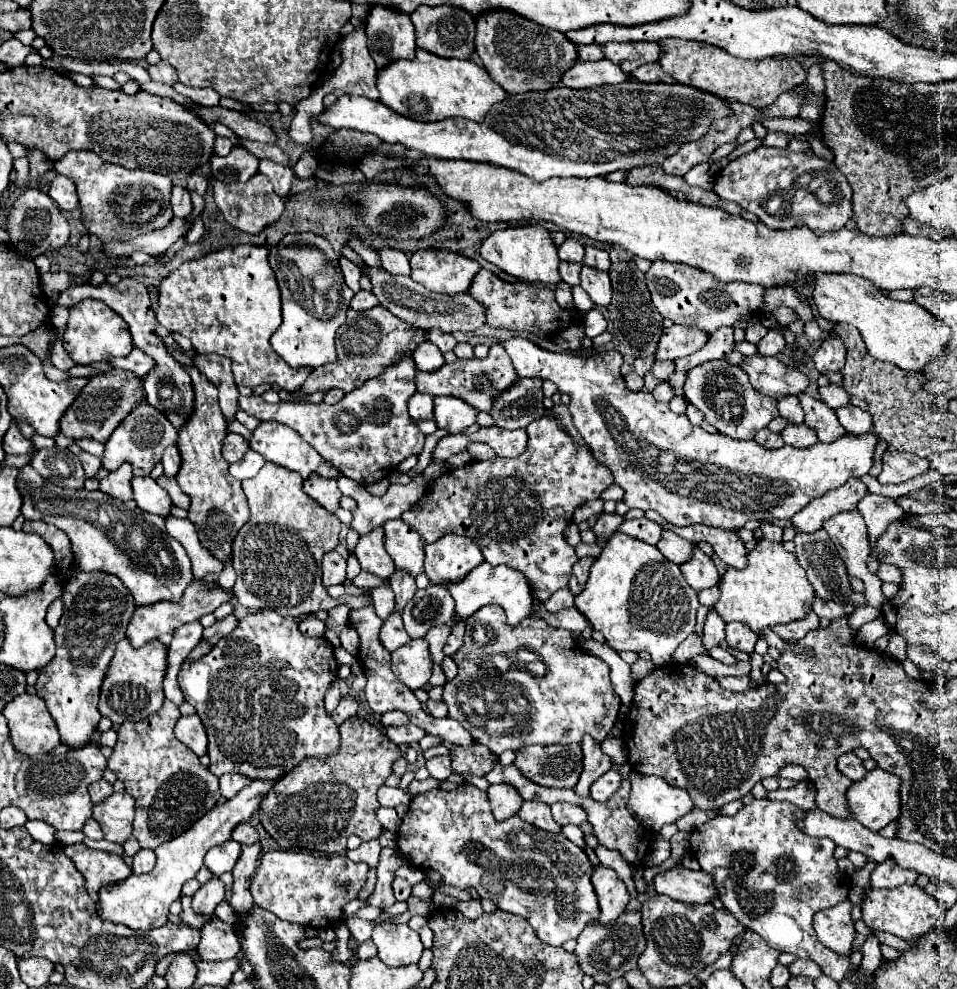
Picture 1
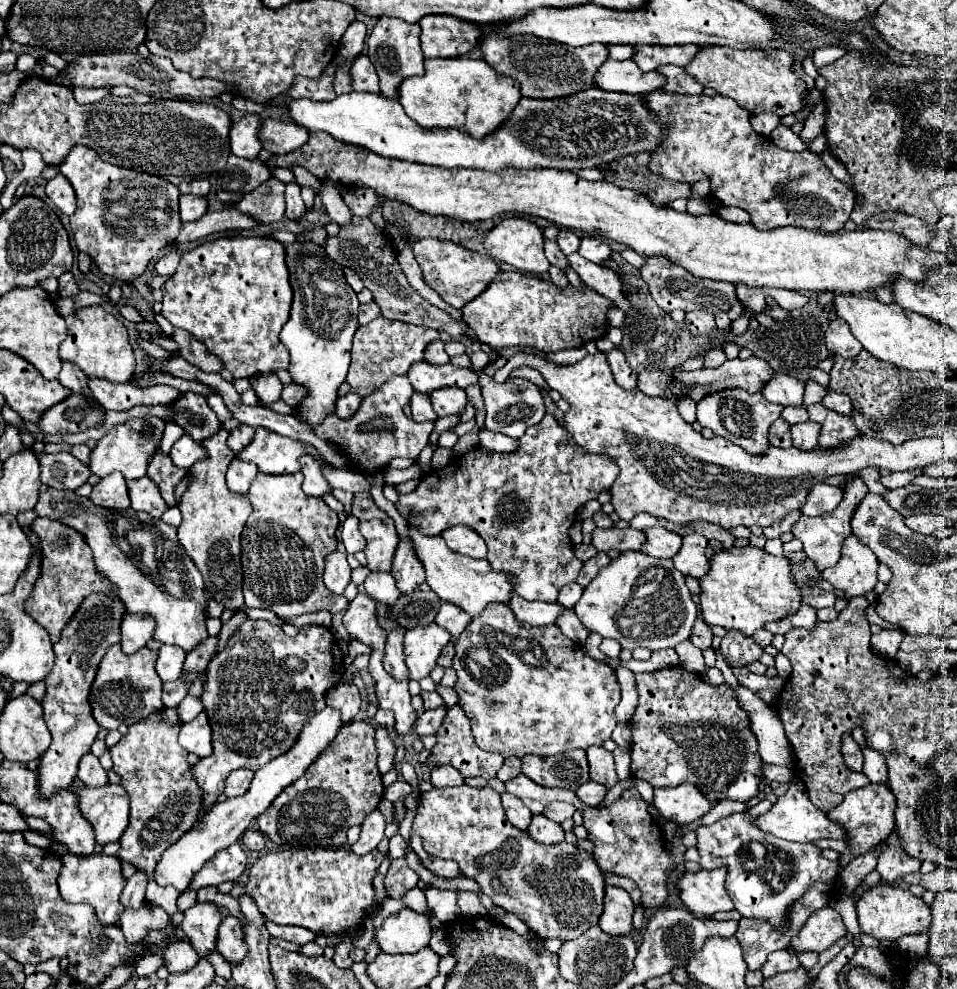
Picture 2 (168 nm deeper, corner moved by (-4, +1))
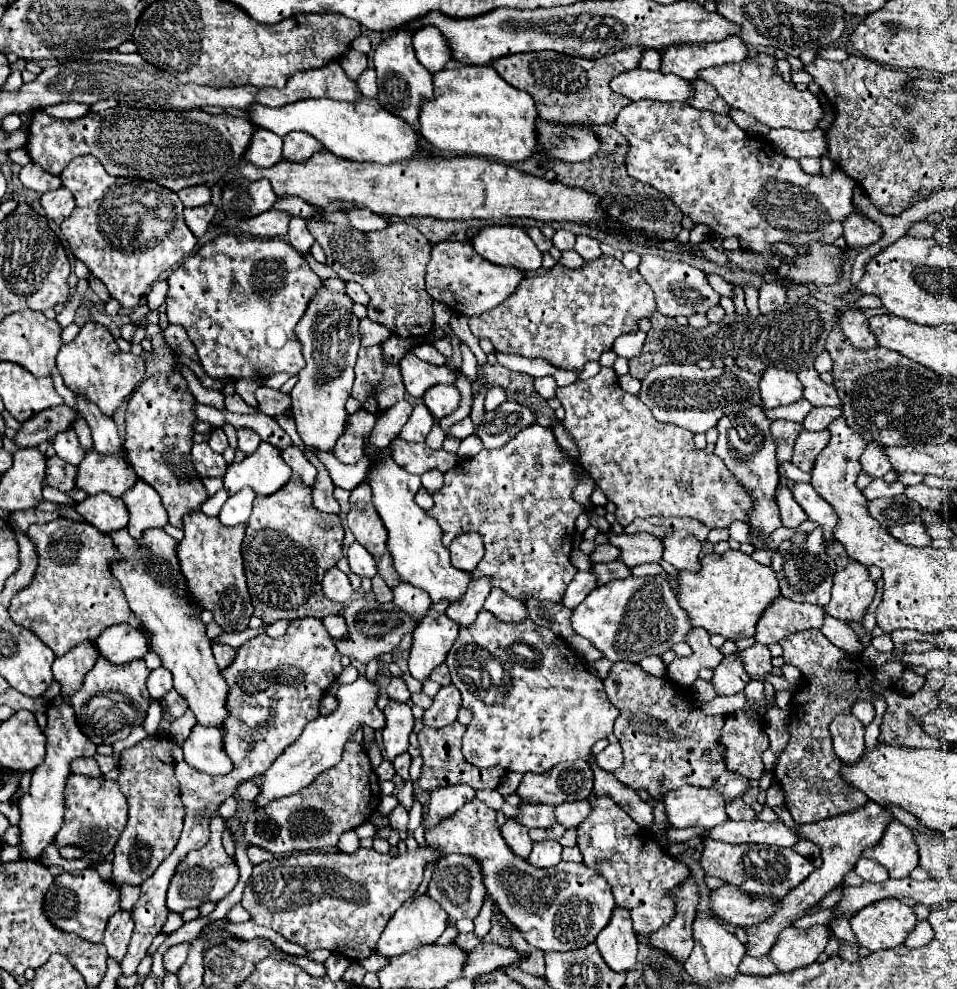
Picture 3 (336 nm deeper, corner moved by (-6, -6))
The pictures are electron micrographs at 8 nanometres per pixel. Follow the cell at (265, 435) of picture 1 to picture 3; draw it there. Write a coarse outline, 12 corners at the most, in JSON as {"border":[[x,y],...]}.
{"border":[[261,443],[223,477],[227,495],[279,491],[291,477],[277,447]]}

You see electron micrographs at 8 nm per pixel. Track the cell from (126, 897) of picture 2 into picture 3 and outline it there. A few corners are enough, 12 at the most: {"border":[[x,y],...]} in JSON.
{"border":[[117,911],[107,923],[103,945],[117,963],[123,961],[133,921]]}

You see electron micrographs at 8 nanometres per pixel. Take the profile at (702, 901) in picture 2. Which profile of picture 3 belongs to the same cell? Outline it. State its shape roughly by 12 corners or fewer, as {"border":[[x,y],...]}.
{"border":[[735,885],[711,891],[711,909],[729,925],[751,927],[779,901],[747,897]]}

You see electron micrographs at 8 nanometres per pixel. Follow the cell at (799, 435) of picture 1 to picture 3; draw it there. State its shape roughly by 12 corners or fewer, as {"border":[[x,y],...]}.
{"border":[[803,431],[793,465],[809,473],[827,447],[829,431]]}

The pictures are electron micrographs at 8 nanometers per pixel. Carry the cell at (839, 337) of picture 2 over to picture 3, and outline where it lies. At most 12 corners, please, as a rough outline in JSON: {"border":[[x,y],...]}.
{"border":[[859,309],[841,315],[841,331],[857,349],[877,347]]}

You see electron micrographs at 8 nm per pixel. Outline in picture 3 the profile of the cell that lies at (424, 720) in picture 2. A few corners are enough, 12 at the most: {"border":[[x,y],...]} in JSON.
{"border":[[455,685],[441,687],[423,721],[445,727],[457,719],[461,693]]}

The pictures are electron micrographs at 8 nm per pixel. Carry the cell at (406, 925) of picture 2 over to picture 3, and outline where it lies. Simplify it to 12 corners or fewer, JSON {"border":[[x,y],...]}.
{"border":[[429,895],[407,899],[377,951],[395,957],[431,945],[445,931]]}

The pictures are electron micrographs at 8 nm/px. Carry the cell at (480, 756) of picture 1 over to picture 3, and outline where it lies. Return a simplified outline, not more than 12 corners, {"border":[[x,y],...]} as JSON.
{"border":[[423,727],[421,791],[465,783],[497,789],[505,769],[479,769],[461,753],[465,727]]}

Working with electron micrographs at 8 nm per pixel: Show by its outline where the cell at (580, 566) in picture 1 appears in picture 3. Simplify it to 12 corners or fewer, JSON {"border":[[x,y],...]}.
{"border":[[619,559],[597,563],[591,571],[599,585],[613,579],[625,579],[631,569]]}

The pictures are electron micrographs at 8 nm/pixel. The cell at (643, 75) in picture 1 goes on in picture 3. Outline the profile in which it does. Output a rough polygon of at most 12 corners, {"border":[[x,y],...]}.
{"border":[[693,81],[695,95],[689,105],[729,115],[731,107],[713,85]]}

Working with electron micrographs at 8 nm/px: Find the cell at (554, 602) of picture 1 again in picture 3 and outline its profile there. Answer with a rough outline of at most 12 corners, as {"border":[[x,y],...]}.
{"border":[[577,571],[563,605],[575,609],[599,583],[591,571]]}

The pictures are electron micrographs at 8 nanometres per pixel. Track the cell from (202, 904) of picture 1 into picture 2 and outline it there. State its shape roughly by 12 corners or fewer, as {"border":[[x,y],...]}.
{"border":[[197,902],[181,928],[201,958],[215,950],[219,906]]}

